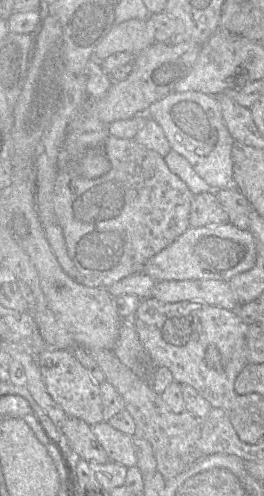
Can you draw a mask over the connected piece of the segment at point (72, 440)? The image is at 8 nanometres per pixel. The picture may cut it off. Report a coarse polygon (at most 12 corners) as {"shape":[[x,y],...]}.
{"shape":[[67,416],[57,425],[76,459],[110,460],[92,431]]}

